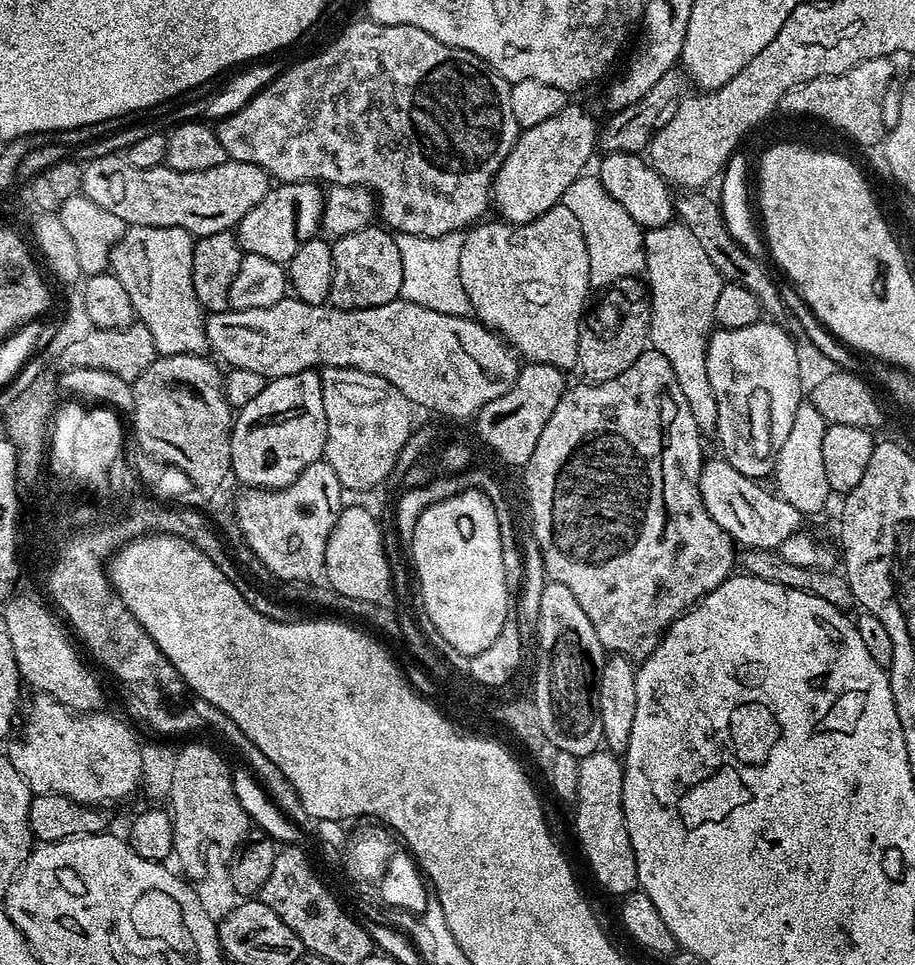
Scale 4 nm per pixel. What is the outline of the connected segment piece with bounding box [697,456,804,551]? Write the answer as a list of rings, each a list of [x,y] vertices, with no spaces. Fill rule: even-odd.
[[[718,457],[707,459],[700,469],[697,480],[703,505],[714,522],[722,530],[726,530],[731,539],[745,549],[779,549],[782,542],[786,542],[790,535],[802,527],[804,514],[788,502],[781,495],[772,494],[759,481],[754,481],[742,475],[730,466],[727,460]]]

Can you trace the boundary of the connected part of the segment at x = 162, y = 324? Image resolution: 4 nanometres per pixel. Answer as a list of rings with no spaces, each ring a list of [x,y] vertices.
[[[137,224],[125,227],[124,233],[112,248],[110,271],[118,278],[118,282],[122,282],[122,286],[126,286],[126,294],[130,294],[130,302],[136,311],[136,320],[148,329],[157,353],[161,356],[187,352],[200,354],[208,348],[208,339],[204,333],[206,312],[200,307],[192,285],[195,249],[194,238],[185,228]]]

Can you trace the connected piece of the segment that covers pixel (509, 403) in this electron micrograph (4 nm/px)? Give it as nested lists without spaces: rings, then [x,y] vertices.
[[[525,363],[510,390],[486,402],[486,406],[476,413],[476,432],[498,459],[517,466],[527,464],[530,454],[534,454],[534,446],[538,446],[542,426],[550,422],[550,414],[554,414],[554,406],[558,406],[558,398],[562,398],[566,387],[564,376],[561,369],[549,364]]]

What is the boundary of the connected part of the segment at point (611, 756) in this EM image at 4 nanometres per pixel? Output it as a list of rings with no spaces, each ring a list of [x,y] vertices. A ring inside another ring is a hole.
[[[597,750],[588,756],[579,757],[578,790],[574,807],[576,807],[576,840],[584,851],[584,860],[592,871],[592,876],[616,898],[623,898],[637,891],[638,862],[634,862],[634,846],[630,846],[630,834],[626,830],[624,817],[624,766],[619,755],[607,750]]]

